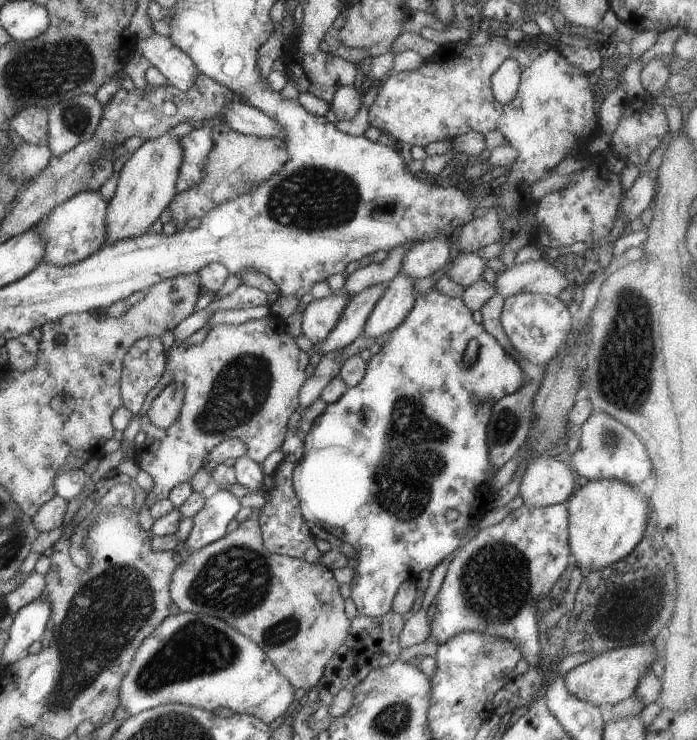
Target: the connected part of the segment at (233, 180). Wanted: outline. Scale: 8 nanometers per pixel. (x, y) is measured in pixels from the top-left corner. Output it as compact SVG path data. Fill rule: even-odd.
M221 119L211 123L210 130L213 148L210 150L209 162L206 162L206 176L202 178L202 182L198 182L197 187L178 192L172 203L168 204L168 210L172 214L171 220L176 222L177 232L186 227L186 220L202 219L206 212L210 212L218 204L232 200L238 194L250 192L252 188L282 170L288 161L286 142L280 138L244 135L229 128Z

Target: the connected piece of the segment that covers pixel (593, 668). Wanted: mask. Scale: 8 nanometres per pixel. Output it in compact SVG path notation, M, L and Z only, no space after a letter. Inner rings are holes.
M639 643L632 647L623 647L596 655L592 660L564 674L563 680L568 692L578 700L584 700L596 707L608 704L614 706L635 694L640 678L650 670L654 660L656 660L654 643Z

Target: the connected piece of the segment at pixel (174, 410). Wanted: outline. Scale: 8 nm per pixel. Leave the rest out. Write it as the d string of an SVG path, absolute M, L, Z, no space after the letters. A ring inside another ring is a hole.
M182 382L170 383L164 390L158 389L147 413L150 422L160 429L170 428L178 421L185 396L186 386Z

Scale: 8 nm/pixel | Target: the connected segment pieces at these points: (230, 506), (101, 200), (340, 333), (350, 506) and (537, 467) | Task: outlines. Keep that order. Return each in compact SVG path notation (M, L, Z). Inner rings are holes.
M220 489L206 498L202 510L194 516L194 527L186 538L188 553L201 550L226 536L230 522L236 519L241 508L239 498L227 490Z
M84 190L66 202L52 208L50 214L46 214L36 224L36 230L40 232L44 240L44 264L54 266L70 266L86 260L88 256L96 254L106 244L106 214L108 214L106 198L99 191Z
M380 284L354 295L334 329L322 342L314 344L312 352L328 354L340 351L353 343L364 332L364 326L384 290L384 286Z
M436 287L420 296L417 295L414 307L406 319L398 328L392 330L389 340L382 345L382 350L368 360L362 381L357 386L349 387L337 402L328 405L324 414L311 423L312 428L306 434L304 454L292 474L294 492L300 502L302 517L306 521L328 529L329 533L339 538L342 543L351 544L357 550L356 560L359 563L354 568L356 572L354 580L350 582L352 590L350 598L358 609L358 615L375 618L392 611L396 592L400 590L402 582L415 581L418 574L424 570L433 572L444 559L459 548L461 539L467 532L478 526L483 516L495 508L497 494L493 494L491 483L499 470L490 464L490 452L488 452L487 427L491 409L496 400L513 394L529 380L521 370L519 362L516 362L481 324L474 322L472 316L473 312L466 307L462 298L450 298L446 294L441 294ZM471 339L476 339L478 342L478 357L472 366L466 366L464 354ZM472 398L480 398L480 404L472 402ZM448 510L456 510L460 516L456 520L446 520Z
M543 454L526 468L518 495L528 506L548 507L565 503L577 488L571 464Z

